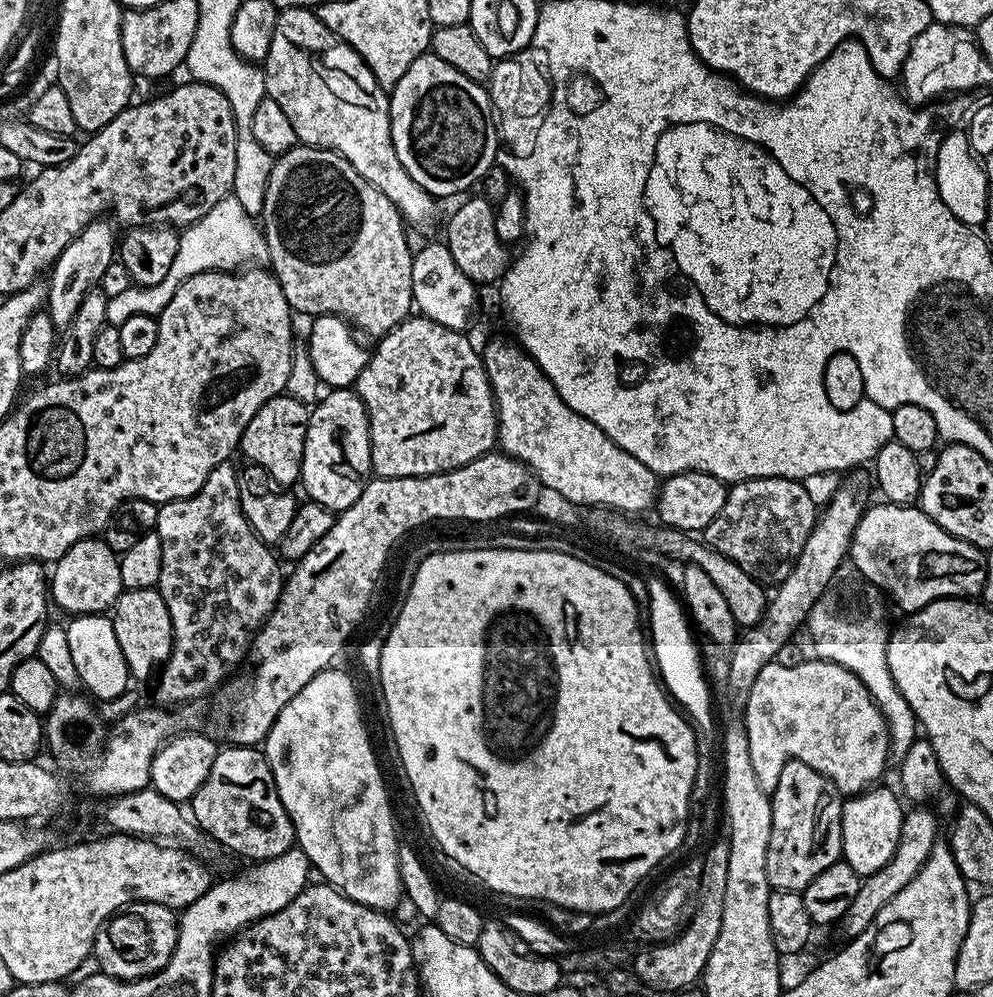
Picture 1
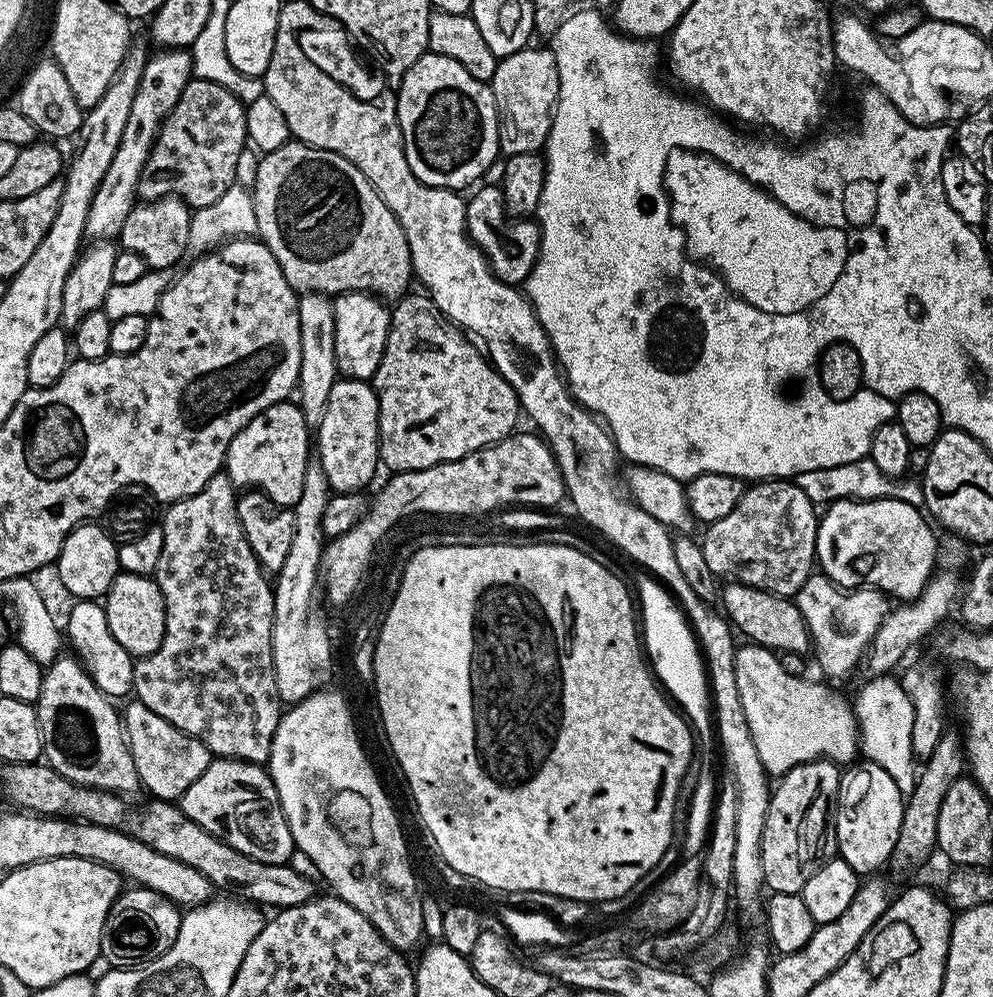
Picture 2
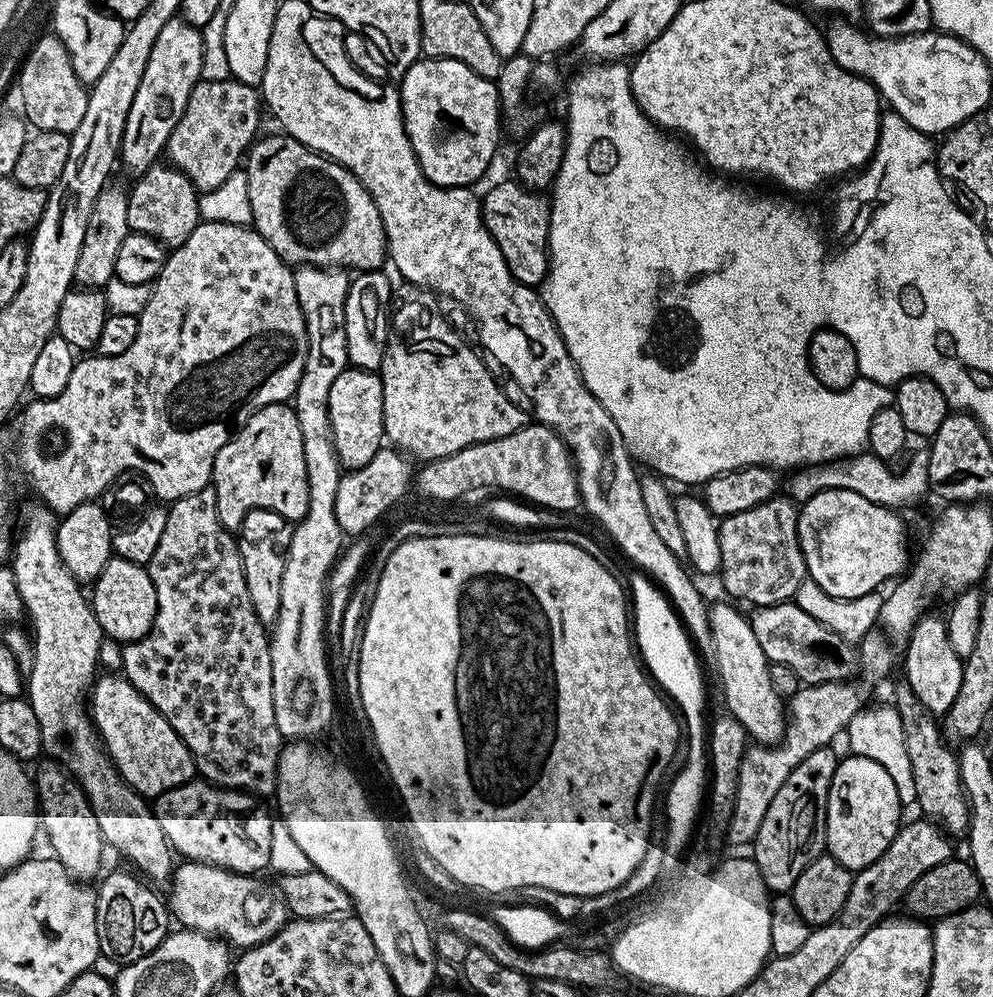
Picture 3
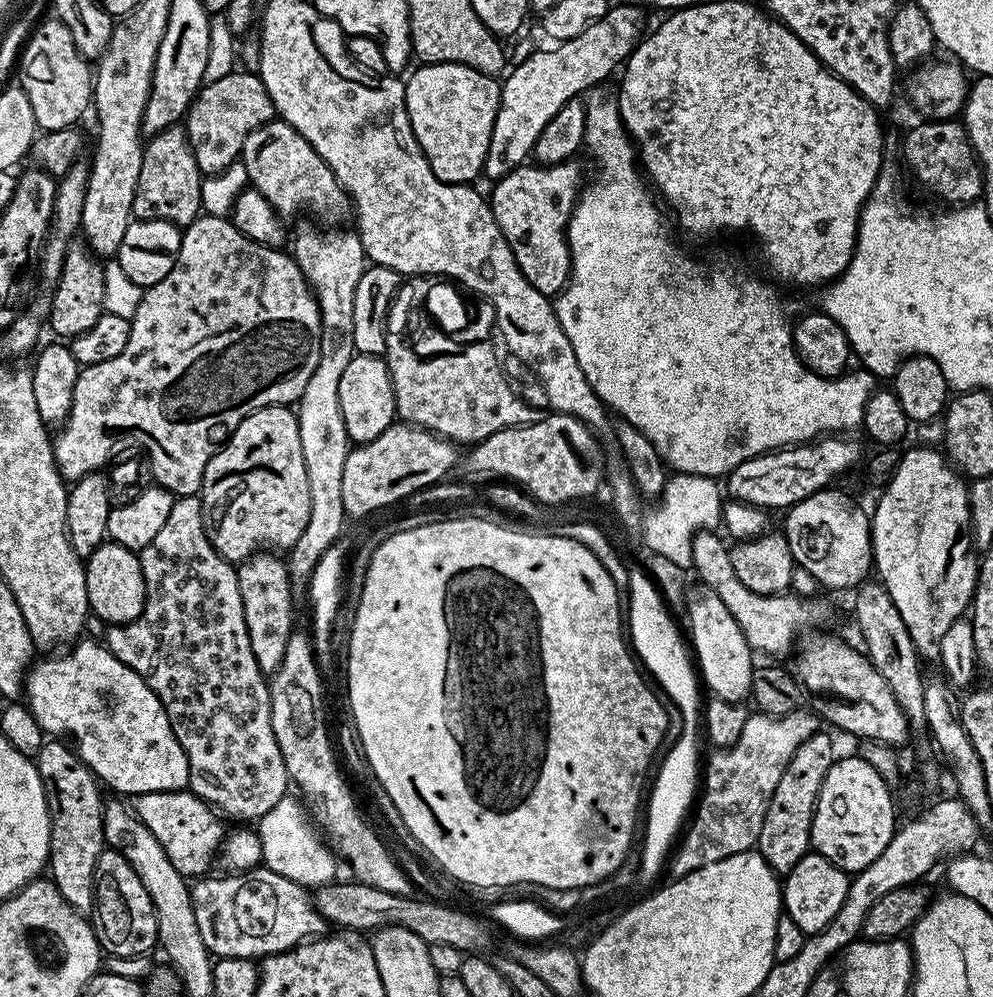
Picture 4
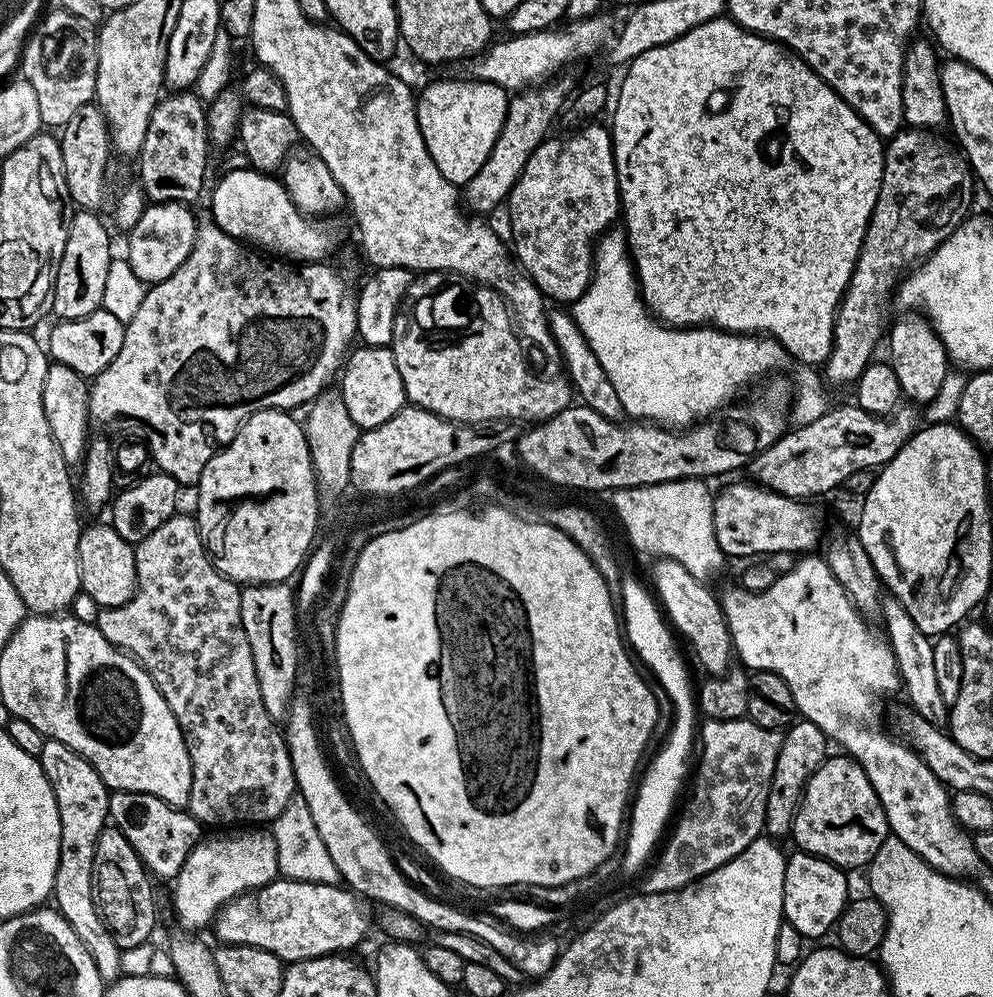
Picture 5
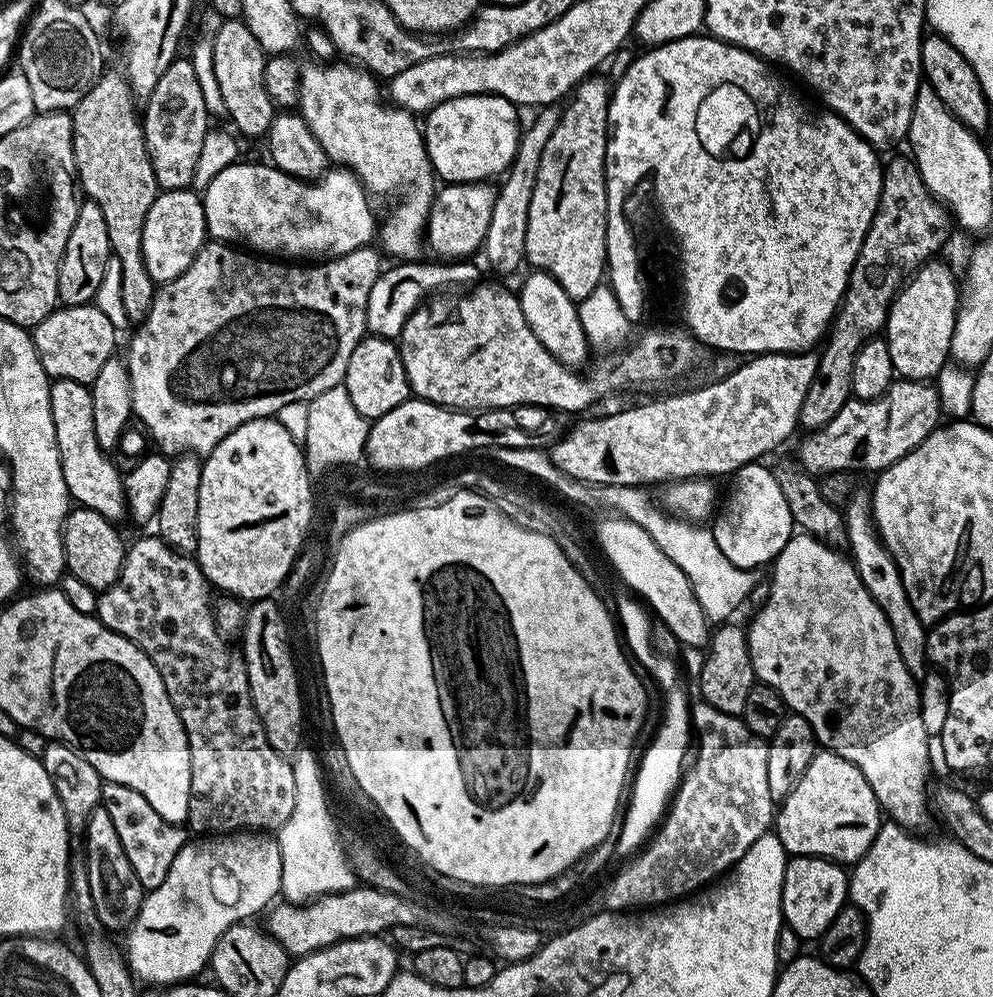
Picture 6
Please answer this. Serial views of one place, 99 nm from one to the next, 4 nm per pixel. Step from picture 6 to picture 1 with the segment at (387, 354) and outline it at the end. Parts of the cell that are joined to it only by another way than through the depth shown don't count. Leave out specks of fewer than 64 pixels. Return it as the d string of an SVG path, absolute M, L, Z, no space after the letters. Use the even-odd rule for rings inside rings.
M333 388L325 393L308 414L299 483L304 484L307 499L339 514L358 502L365 484L373 479L372 443L368 411L359 394L352 388Z

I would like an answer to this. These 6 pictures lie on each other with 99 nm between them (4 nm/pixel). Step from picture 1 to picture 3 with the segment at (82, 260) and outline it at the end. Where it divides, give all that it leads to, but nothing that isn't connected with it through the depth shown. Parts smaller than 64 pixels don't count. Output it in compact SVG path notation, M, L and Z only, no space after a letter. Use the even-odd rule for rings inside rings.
M174 18L162 26L162 34L158 34L158 42L150 50L150 62L146 62L142 82L138 82L130 114L126 114L126 130L122 130L119 163L122 168L124 164L129 177L141 176L165 155L170 134L174 134L174 126L178 126L194 86L202 79L203 49L201 29L187 20Z

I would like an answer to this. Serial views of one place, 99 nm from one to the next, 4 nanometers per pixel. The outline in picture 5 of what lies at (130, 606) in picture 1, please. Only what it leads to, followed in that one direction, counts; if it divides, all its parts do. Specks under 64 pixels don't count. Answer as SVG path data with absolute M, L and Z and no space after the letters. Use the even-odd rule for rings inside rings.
M111 523L92 524L83 529L78 542L80 590L90 594L102 608L113 608L130 602L136 593L136 549L112 528Z

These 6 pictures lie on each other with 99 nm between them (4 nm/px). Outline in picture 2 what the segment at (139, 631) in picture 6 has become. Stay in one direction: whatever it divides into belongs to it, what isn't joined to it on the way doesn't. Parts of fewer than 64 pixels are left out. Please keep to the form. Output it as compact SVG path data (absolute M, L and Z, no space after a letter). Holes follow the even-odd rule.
M221 470L190 498L173 500L164 512L164 521L159 525L162 530L162 558L158 558L158 566L154 573L156 584L162 590L162 598L166 606L166 630L162 638L162 646L154 650L154 654L141 656L133 666L132 692L135 699L146 705L158 718L166 718L170 726L182 730L188 736L202 742L212 753L213 757L225 760L245 760L251 764L267 765L272 739L278 728L282 715L282 701L278 694L276 675L272 665L272 627L274 626L274 594L269 577L261 568L254 550L250 550L250 542L246 542L244 531L238 518L236 497L238 490L228 476L227 471Z

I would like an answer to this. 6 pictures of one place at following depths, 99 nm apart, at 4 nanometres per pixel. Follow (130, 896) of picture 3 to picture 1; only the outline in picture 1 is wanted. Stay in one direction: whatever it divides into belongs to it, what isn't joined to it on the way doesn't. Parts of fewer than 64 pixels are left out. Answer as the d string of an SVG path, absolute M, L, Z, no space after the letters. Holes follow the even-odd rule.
M128 904L100 929L94 945L94 960L96 956L103 975L116 976L119 980L153 976L170 962L179 933L177 913L165 904Z

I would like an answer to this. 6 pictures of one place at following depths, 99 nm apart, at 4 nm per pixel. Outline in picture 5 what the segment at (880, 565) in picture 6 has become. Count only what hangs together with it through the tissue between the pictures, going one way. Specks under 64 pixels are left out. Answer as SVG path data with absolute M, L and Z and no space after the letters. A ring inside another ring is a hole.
M888 598L882 604L882 617L888 644L896 659L900 671L900 682L903 695L908 695L907 703L913 712L922 714L926 722L947 725L950 715L950 705L942 698L942 689L938 686L938 674L934 671L934 640L933 637L922 634L918 626L914 626L914 618L906 614L906 610L894 599Z

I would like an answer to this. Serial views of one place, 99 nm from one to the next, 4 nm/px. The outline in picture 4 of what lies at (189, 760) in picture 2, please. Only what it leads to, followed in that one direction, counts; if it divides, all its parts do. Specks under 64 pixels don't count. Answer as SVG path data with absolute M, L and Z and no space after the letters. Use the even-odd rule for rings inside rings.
M83 640L68 650L73 652L53 660L37 659L29 667L26 703L38 718L38 726L49 737L76 740L74 748L80 759L98 781L116 791L113 793L129 792L135 798L142 792L187 789L188 759L154 690L130 666L118 662L103 643Z

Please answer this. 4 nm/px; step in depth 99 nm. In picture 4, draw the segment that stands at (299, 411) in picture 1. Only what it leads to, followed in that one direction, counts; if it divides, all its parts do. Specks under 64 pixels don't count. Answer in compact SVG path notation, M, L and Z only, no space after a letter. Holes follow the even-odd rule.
M273 406L245 418L210 458L198 495L204 507L208 537L222 558L242 561L247 556L257 555L263 544L268 550L292 548L294 542L302 538L306 522L310 522L310 486L306 482L306 462L302 462L302 438L296 412L288 406Z

